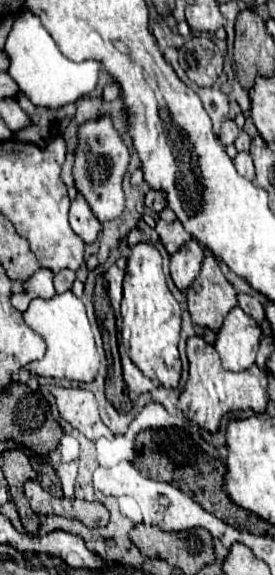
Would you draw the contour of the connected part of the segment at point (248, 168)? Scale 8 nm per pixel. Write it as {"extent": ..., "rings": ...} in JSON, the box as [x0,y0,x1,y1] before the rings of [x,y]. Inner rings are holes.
{"extent":[234,153,256,181],"rings":[[[238,153],[236,159],[234,159],[234,165],[236,165],[236,171],[238,171],[242,177],[246,177],[246,179],[250,179],[250,181],[254,179],[256,169],[254,169],[254,161],[252,161],[250,153]]]}

